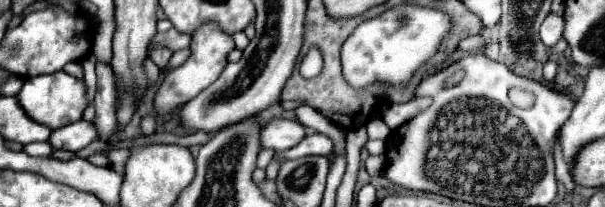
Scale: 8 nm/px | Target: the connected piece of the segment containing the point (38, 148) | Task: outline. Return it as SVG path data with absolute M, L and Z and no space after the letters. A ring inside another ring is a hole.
M49 142L30 143L24 146L24 151L31 156L50 156L54 152L54 148Z

